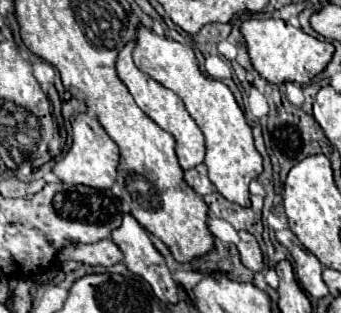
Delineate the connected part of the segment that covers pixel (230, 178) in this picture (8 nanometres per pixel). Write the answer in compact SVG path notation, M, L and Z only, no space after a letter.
M143 25L137 27L137 47L133 51L133 61L143 73L151 75L155 81L175 91L183 99L189 115L195 119L195 123L205 135L205 165L209 169L211 183L227 201L233 201L241 207L249 207L249 183L263 171L263 159L255 149L251 127L247 125L245 115L229 87L217 79L205 77L199 71L191 45L181 45L173 39L163 39L153 31L145 29Z

